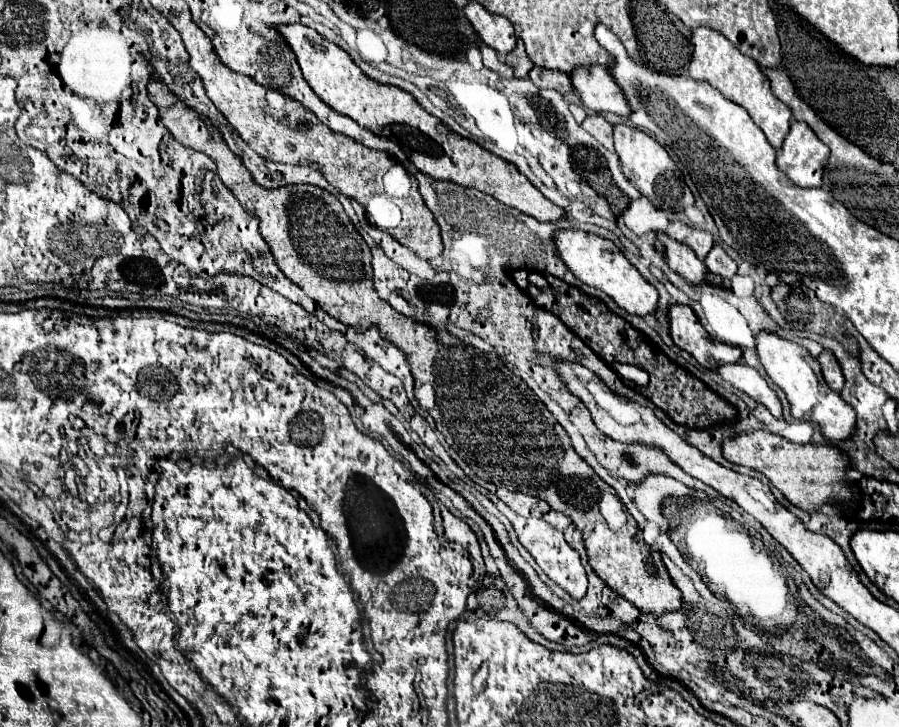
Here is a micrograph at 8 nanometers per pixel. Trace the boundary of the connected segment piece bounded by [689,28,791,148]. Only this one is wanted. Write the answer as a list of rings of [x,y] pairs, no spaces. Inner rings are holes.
[[[695,28],[691,34],[691,44],[693,44],[693,58],[689,64],[689,76],[697,82],[709,82],[725,98],[743,106],[751,114],[755,124],[765,132],[769,144],[773,148],[779,148],[785,134],[789,132],[791,110],[787,104],[775,98],[769,86],[769,80],[759,72],[757,62],[741,54],[727,38],[723,38],[721,34],[709,28]]]

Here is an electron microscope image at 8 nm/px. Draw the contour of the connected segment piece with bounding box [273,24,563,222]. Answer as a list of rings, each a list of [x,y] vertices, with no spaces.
[[[283,24],[273,28],[293,50],[307,84],[329,108],[355,120],[373,134],[399,144],[401,150],[423,174],[477,188],[503,202],[505,206],[517,208],[537,218],[539,222],[555,222],[563,218],[563,210],[551,204],[551,200],[547,200],[513,164],[487,152],[473,140],[461,138],[459,134],[449,130],[439,118],[425,112],[409,92],[365,78],[365,74],[355,66],[355,62],[343,48],[325,40],[313,28],[303,24]]]

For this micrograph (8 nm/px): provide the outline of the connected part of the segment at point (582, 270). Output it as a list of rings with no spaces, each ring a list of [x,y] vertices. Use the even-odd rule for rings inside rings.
[[[567,228],[553,232],[553,244],[555,254],[567,266],[567,270],[577,274],[577,278],[583,284],[603,290],[607,296],[615,300],[617,306],[625,308],[629,314],[653,316],[657,306],[657,290],[639,274],[639,270],[623,256],[623,252],[611,240],[605,240],[597,234]]]

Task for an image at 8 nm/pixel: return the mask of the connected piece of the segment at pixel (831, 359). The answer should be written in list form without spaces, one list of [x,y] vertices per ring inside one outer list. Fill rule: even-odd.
[[[827,350],[827,352],[823,352],[817,360],[819,360],[819,364],[821,364],[821,372],[823,372],[825,382],[827,382],[835,392],[841,392],[841,390],[843,390],[843,384],[845,384],[845,378],[843,378],[841,366],[839,366],[839,362],[835,360],[835,356]]]

